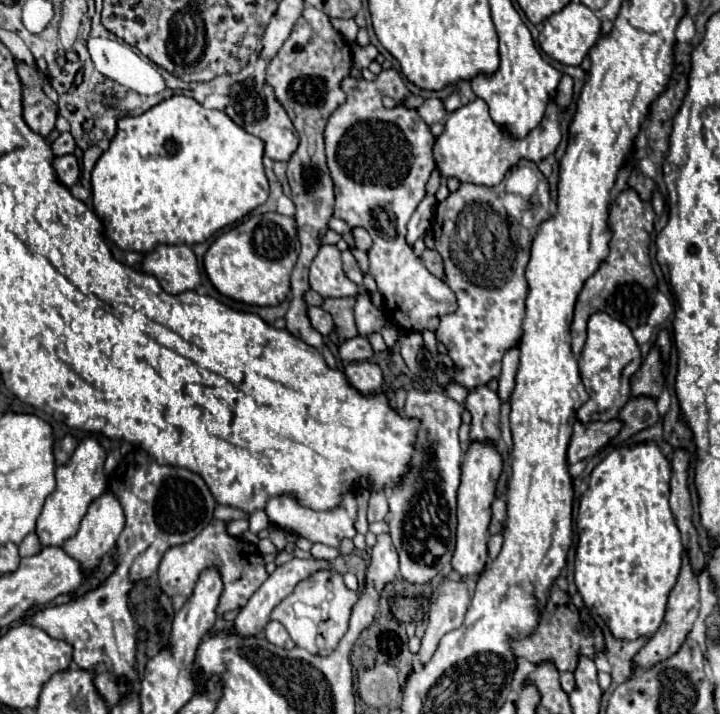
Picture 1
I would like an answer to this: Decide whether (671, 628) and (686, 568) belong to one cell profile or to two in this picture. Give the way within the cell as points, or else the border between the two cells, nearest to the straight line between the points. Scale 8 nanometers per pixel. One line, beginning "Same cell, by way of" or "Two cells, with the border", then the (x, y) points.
Same cell, by way of (681, 598)

